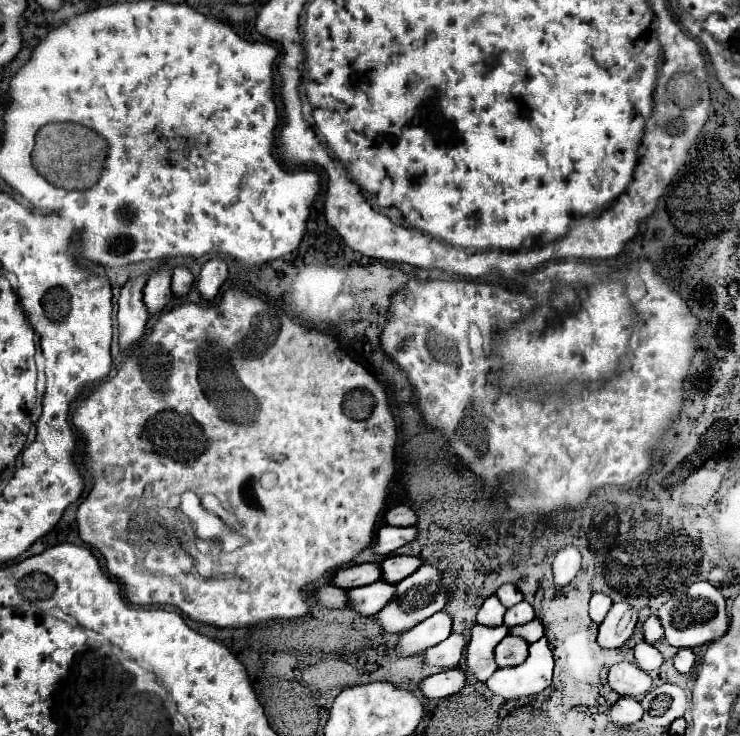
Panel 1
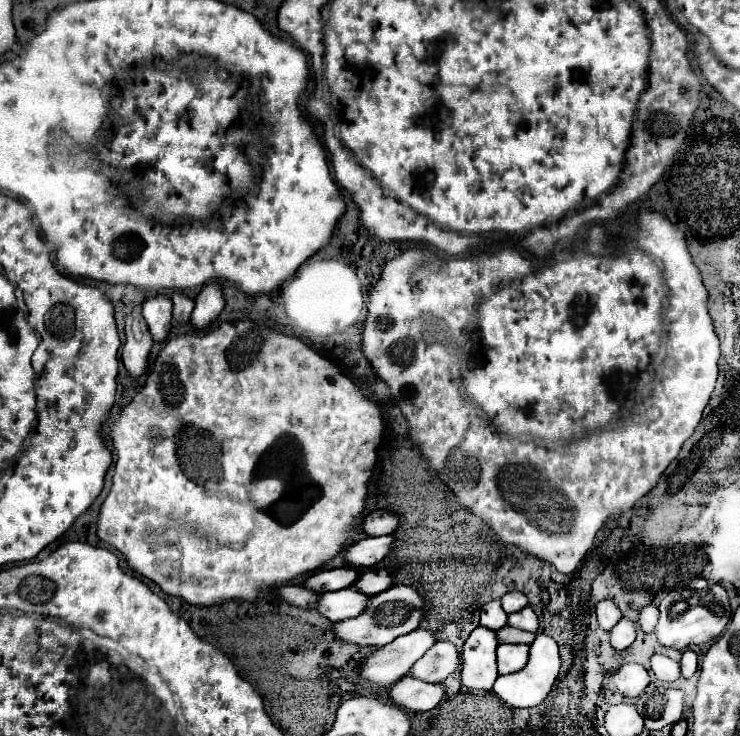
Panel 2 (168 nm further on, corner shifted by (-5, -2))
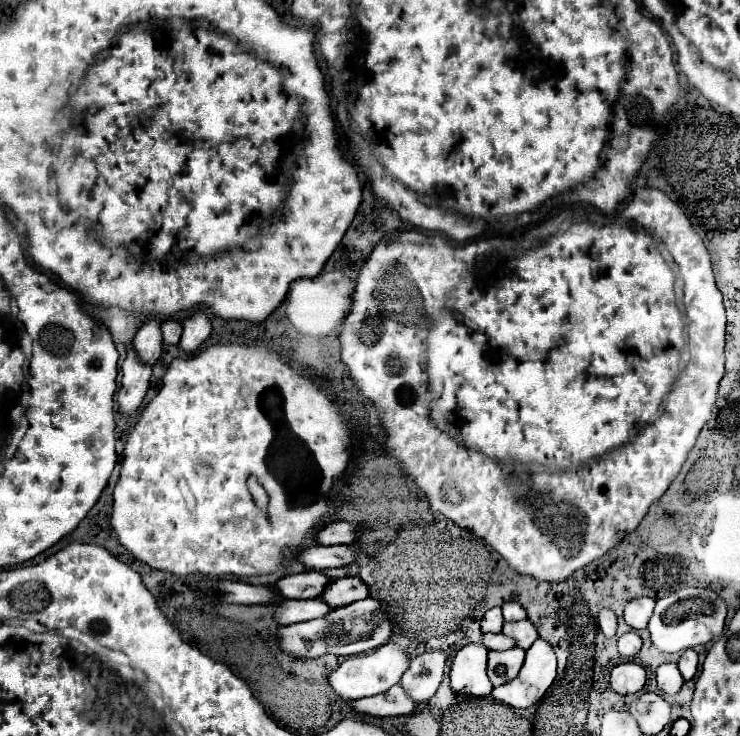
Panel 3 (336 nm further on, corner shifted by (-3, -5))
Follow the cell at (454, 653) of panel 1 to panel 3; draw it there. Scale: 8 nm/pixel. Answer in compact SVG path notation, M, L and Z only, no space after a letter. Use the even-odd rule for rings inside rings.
M425 651L411 661L411 667L401 677L401 685L417 703L425 703L439 689L445 667L447 655L443 651Z

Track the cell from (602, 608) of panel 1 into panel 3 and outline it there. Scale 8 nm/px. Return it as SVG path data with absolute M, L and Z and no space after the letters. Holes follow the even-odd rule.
M601 609L599 617L597 617L599 629L603 631L605 637L613 637L617 631L617 615L611 609Z

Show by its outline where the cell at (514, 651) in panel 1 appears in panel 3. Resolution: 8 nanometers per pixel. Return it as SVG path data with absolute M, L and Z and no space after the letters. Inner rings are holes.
M513 647L507 651L489 651L487 675L491 683L497 687L511 681L519 673L523 659L525 659L525 651L521 647Z

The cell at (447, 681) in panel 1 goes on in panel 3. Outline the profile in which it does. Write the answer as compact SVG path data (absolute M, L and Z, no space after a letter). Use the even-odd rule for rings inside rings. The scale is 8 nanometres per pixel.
M395 685L381 695L373 695L373 697L351 703L355 713L365 713L365 715L373 715L373 717L411 715L411 713L415 713L417 705L419 703L415 703L415 699L401 685Z

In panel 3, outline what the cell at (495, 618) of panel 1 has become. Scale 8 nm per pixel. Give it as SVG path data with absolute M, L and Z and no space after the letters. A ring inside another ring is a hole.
M493 607L485 613L485 617L481 619L481 631L483 633L499 633L503 627L503 615L501 615L501 607Z

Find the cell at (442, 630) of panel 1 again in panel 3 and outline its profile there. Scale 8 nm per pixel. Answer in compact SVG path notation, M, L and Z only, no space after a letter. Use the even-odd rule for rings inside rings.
M387 643L383 647L377 647L371 653L365 655L355 655L349 657L347 661L343 661L331 675L329 675L329 683L333 685L333 689L343 695L345 699L363 699L363 697L371 697L371 695L379 695L383 691L389 691L395 683L399 683L401 675L407 671L409 667L409 655L399 649L399 645L395 643Z

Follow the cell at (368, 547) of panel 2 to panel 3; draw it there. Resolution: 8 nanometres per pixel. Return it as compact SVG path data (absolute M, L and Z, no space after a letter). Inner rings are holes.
M331 545L331 547L307 547L301 555L299 561L305 567L311 569L329 569L329 567L347 567L355 561L355 547L351 545Z

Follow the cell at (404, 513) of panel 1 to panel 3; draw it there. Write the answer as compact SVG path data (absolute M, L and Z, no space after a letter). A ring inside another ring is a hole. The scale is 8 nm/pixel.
M347 521L329 523L323 531L319 531L319 545L351 545L357 539L357 527Z

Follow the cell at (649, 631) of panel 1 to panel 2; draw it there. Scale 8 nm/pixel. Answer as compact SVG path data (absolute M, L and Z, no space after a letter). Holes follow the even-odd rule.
M647 604L643 606L643 610L639 612L639 626L643 632L653 632L655 630L655 624L657 624L657 618L659 618L659 610L655 604Z

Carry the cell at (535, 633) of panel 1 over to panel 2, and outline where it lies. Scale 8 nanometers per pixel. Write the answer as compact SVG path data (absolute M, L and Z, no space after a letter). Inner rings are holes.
M503 626L501 630L495 632L499 644L531 644L535 634L529 634L525 630L517 630L513 626Z

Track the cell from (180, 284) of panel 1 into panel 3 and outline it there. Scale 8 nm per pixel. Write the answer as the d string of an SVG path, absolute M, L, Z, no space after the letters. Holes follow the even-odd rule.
M169 317L169 319L165 319L165 321L161 323L161 331L163 331L163 341L165 341L165 343L177 345L179 339L181 339L181 331L183 331L183 327L181 327L179 321L175 321L175 319Z

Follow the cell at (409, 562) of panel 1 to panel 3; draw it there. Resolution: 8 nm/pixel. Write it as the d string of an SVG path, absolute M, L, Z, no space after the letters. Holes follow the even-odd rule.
M345 577L345 579L335 579L333 583L327 585L325 593L321 595L323 601L327 601L331 607L343 607L351 605L359 599L369 597L369 587L363 585L359 577Z

